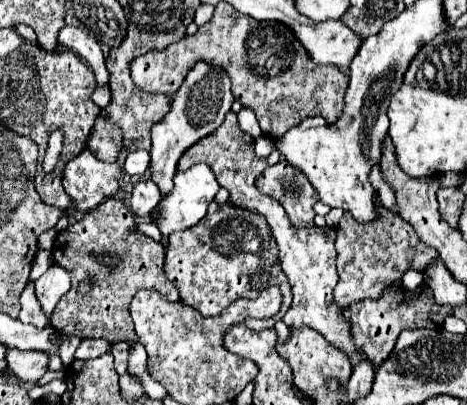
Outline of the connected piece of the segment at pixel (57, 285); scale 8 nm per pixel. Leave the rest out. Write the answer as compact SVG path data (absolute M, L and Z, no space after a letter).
M53 264L41 278L35 282L35 294L41 304L43 314L47 316L47 326L51 326L51 312L61 300L65 292L71 288L71 276L67 270L63 270L59 264Z

